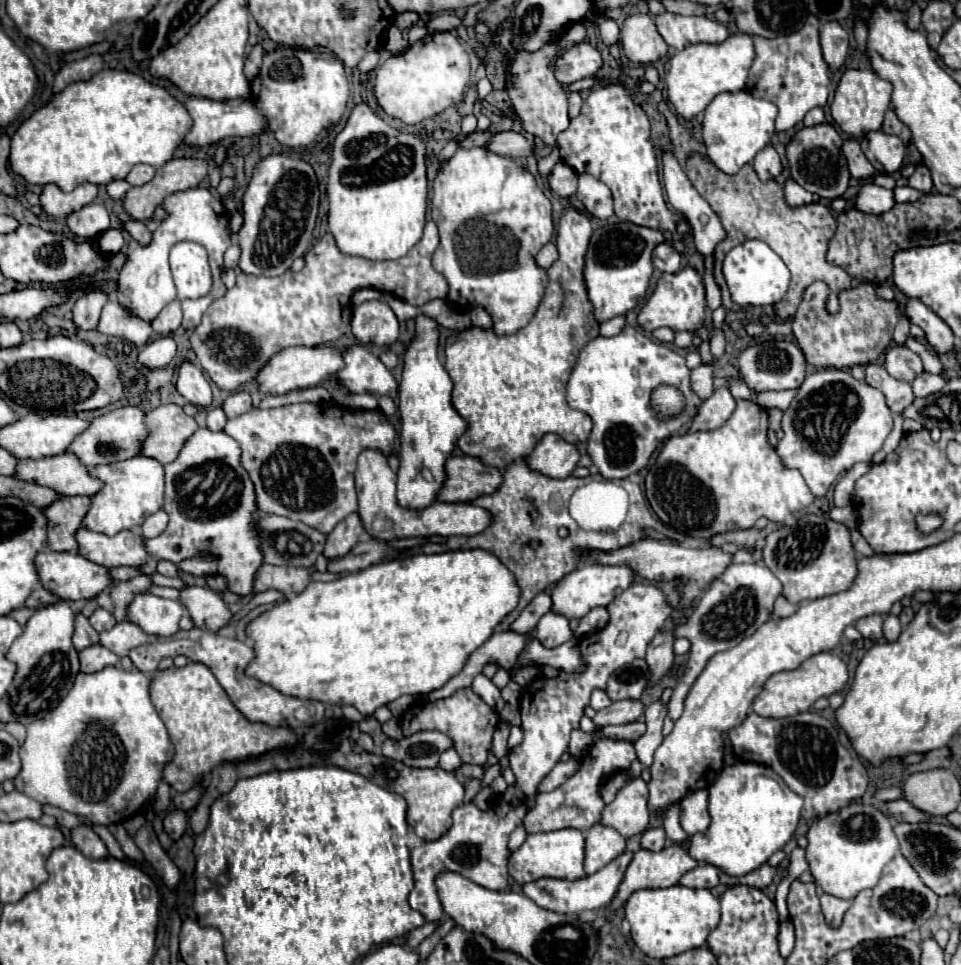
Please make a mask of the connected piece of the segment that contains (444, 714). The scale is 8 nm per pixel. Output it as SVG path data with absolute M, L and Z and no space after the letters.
M471 688L457 690L453 696L437 702L415 704L401 716L401 730L405 736L411 736L421 730L439 730L453 740L453 748L457 750L463 762L477 766L485 766L487 762L487 756L491 752L491 736L497 724L499 716L495 714L495 710L489 708L477 694L473 694Z

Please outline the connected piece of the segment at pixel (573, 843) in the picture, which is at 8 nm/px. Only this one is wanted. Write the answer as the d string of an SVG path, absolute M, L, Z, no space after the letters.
M555 830L555 832L543 832L543 834L531 834L521 844L519 850L515 850L509 858L509 874L519 884L527 884L539 878L565 878L565 880L577 880L585 876L583 870L583 846L585 836L581 830Z

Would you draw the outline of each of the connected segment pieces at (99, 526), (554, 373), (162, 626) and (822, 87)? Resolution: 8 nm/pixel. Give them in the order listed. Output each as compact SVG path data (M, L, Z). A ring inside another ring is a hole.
M135 456L107 466L95 466L89 470L89 474L101 480L103 488L91 496L91 506L81 520L81 526L87 530L115 536L121 530L133 530L141 526L149 514L163 506L163 466L153 458Z
M567 208L561 212L559 228L557 228L557 250L559 258L553 262L553 276L549 268L549 286L539 304L533 320L511 336L497 336L493 330L467 328L457 334L455 342L445 348L445 370L453 380L451 404L457 414L467 422L467 432L457 440L457 448L473 458L479 458L485 466L505 468L515 458L527 458L535 444L549 432L559 434L563 440L571 444L585 442L591 432L591 418L579 410L573 410L565 400L565 384L569 374L577 362L579 350L599 336L599 322L593 318L591 306L585 300L583 280L577 278L575 268L583 266L583 256L591 238L591 222L587 216L577 212L575 208Z
M137 594L127 606L127 620L137 624L145 634L161 638L173 636L179 630L183 606L177 600L159 598L153 594Z
M809 14L805 26L799 32L777 36L777 38L753 36L757 58L749 70L747 90L753 96L765 98L779 108L775 120L775 128L779 132L795 128L795 124L799 124L811 108L827 104L831 76L829 76L829 66L821 54L819 28L821 22L817 20L817 16Z

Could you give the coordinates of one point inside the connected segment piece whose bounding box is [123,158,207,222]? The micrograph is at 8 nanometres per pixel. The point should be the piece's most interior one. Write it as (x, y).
(140, 202)

